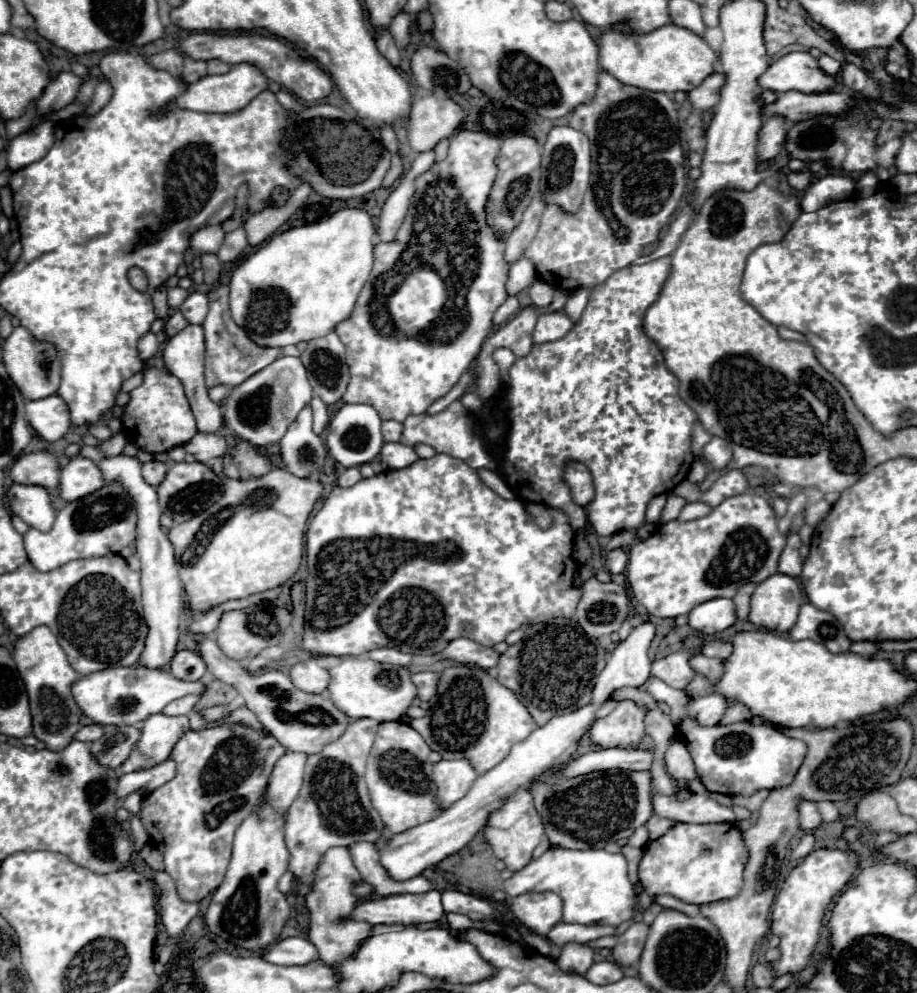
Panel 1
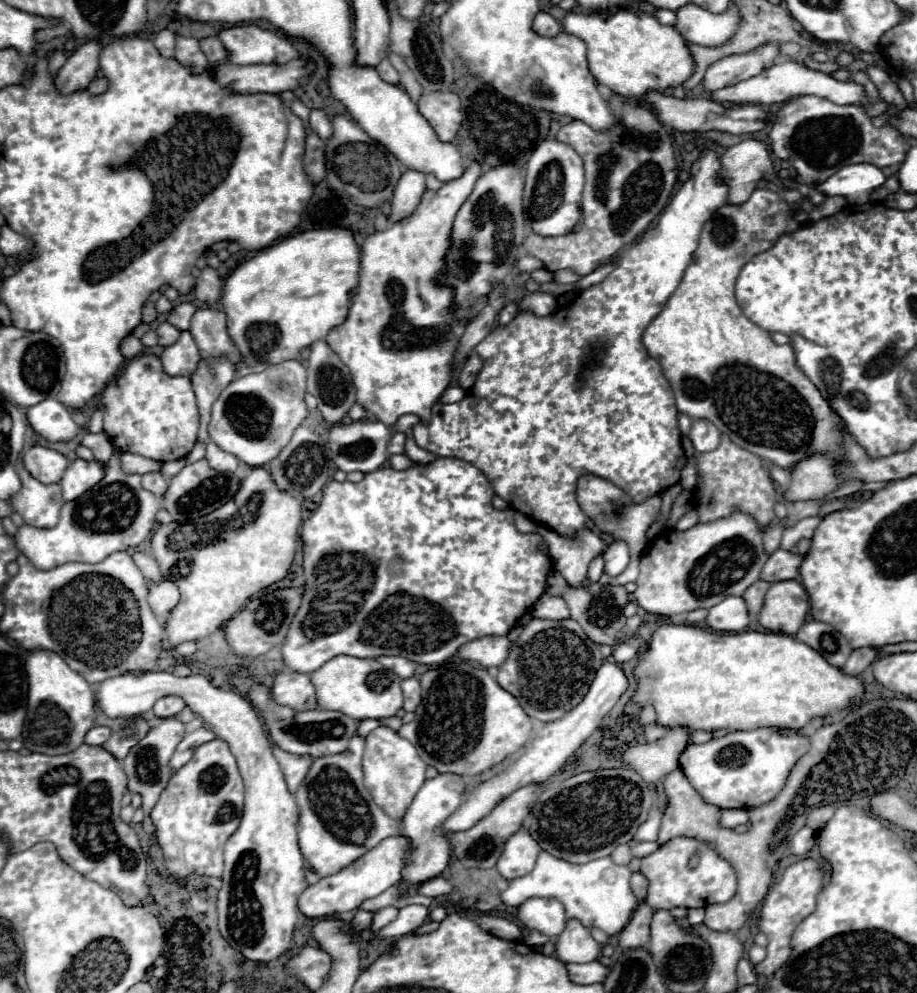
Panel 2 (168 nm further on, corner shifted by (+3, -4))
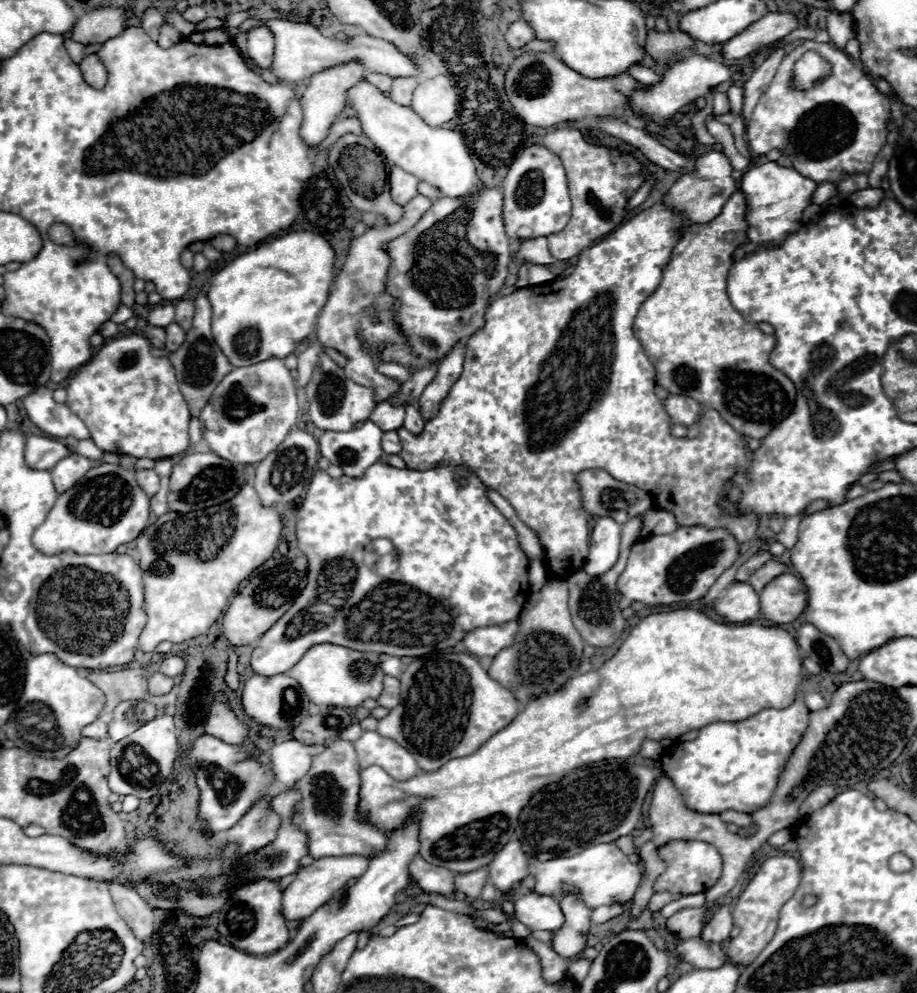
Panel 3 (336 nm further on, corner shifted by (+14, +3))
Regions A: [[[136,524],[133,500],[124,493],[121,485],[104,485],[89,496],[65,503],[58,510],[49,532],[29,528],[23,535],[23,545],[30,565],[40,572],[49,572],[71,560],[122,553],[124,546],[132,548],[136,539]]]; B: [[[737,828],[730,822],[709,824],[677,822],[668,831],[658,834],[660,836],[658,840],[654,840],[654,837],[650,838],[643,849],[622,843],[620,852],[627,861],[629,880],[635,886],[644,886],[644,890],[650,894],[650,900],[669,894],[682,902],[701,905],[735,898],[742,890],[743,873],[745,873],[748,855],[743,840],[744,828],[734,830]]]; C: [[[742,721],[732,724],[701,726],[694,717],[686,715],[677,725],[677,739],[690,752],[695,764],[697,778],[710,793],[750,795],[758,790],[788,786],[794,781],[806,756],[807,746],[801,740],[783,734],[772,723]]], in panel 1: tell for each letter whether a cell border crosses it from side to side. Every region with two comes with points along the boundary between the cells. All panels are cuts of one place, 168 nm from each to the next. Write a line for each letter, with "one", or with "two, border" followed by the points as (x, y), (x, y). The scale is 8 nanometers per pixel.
A: one
B: two, border (643, 849), (638, 863), (638, 885)
C: one

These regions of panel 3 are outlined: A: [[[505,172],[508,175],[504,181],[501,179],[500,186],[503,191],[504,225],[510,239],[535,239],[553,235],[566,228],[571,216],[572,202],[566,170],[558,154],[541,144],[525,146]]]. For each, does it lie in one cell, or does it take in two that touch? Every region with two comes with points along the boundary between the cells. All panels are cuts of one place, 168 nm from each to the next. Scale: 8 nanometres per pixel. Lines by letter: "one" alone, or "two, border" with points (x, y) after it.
A: one

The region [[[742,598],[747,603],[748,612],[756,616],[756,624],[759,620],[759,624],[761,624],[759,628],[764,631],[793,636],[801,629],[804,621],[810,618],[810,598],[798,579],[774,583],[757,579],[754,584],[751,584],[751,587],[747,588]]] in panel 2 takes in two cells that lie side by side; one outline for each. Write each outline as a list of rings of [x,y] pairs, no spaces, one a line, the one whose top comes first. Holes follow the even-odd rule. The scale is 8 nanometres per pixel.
[[[757,579],[754,584],[751,584],[751,587],[747,588],[742,598],[747,603],[747,609],[751,615],[757,616],[758,612],[762,610],[765,595],[770,587],[771,583],[766,580]]]
[[[798,579],[771,583],[756,624],[764,631],[795,635],[810,618],[810,598]]]

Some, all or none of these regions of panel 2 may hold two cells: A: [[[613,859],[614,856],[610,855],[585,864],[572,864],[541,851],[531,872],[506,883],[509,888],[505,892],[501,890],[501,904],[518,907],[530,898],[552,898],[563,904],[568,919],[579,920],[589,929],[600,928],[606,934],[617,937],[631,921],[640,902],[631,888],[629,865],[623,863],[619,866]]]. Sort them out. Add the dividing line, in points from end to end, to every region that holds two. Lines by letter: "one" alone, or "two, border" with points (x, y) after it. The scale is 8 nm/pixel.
A: one

